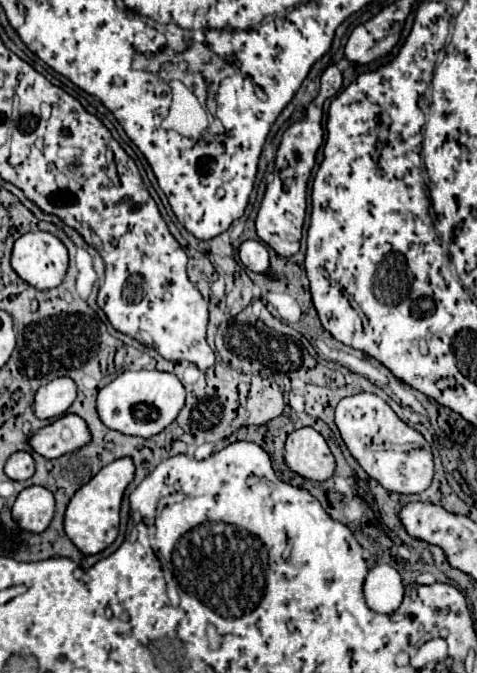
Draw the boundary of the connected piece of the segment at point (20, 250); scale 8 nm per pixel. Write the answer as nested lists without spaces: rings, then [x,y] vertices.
[[[26,233],[14,243],[10,263],[22,281],[48,291],[62,283],[68,269],[68,251],[52,233]]]

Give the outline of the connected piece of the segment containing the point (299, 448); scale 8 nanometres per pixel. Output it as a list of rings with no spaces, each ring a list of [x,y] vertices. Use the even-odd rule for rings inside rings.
[[[302,427],[288,435],[284,461],[294,473],[310,481],[330,479],[336,467],[324,437],[312,427]]]

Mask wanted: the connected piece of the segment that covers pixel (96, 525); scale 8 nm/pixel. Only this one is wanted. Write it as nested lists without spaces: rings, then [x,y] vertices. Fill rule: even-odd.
[[[116,459],[102,467],[86,485],[82,485],[70,499],[64,515],[64,531],[82,555],[96,555],[106,549],[116,537],[120,527],[120,503],[124,489],[134,479],[132,459]]]

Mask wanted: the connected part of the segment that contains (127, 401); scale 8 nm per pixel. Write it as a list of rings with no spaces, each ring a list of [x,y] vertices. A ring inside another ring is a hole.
[[[124,371],[108,383],[96,399],[100,421],[114,431],[134,437],[152,437],[164,431],[184,407],[184,385],[172,373],[164,371]]]

